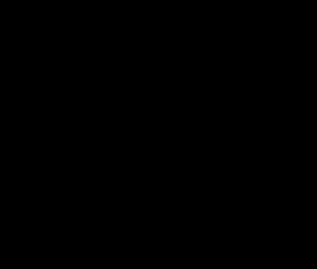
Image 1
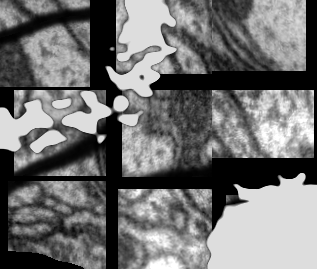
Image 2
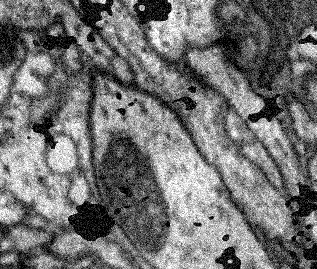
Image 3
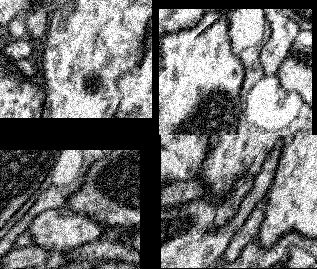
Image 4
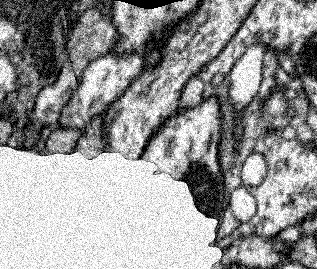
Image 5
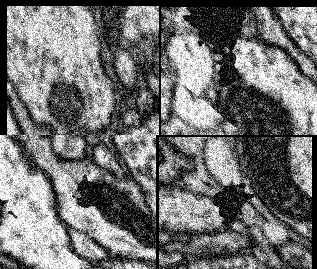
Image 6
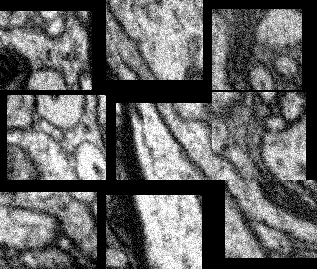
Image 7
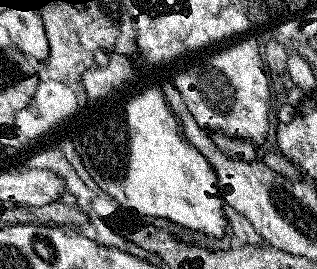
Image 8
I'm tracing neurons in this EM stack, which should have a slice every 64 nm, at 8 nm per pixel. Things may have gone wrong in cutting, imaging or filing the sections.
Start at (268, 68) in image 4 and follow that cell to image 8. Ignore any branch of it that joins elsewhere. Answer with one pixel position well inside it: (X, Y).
(25, 26)

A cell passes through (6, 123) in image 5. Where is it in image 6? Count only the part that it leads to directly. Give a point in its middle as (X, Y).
(125, 68)

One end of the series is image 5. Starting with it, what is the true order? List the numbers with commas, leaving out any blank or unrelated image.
5, 3, 2, 7, 6, 8, 4

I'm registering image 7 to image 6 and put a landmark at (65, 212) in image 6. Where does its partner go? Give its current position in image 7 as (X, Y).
(230, 198)

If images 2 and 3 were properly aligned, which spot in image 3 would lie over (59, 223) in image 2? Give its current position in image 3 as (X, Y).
(62, 249)

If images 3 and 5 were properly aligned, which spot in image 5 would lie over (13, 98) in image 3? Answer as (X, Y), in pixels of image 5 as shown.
(308, 109)

